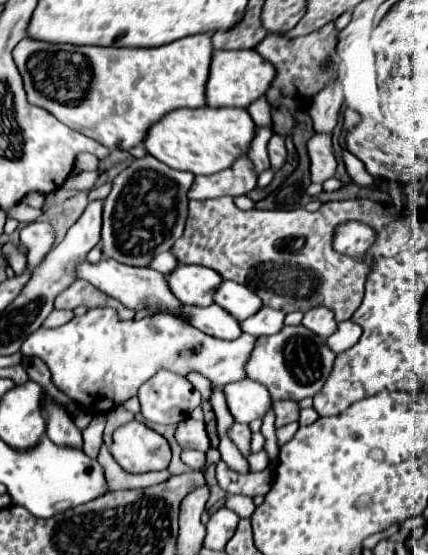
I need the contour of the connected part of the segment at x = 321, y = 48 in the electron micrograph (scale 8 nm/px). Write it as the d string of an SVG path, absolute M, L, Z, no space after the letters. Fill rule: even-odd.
M326 24L326 26L322 26L322 30L314 30L306 36L298 36L298 38L270 34L262 42L258 42L258 46L254 48L264 60L268 60L270 64L276 66L274 82L270 84L270 90L266 92L266 98L272 106L272 120L274 120L276 134L288 136L290 128L294 126L292 112L300 106L308 106L310 98L332 80L336 62L340 58L340 56L334 56L334 50L338 44L336 34L338 32L334 30L334 24ZM326 60L328 60L328 66L324 66Z

